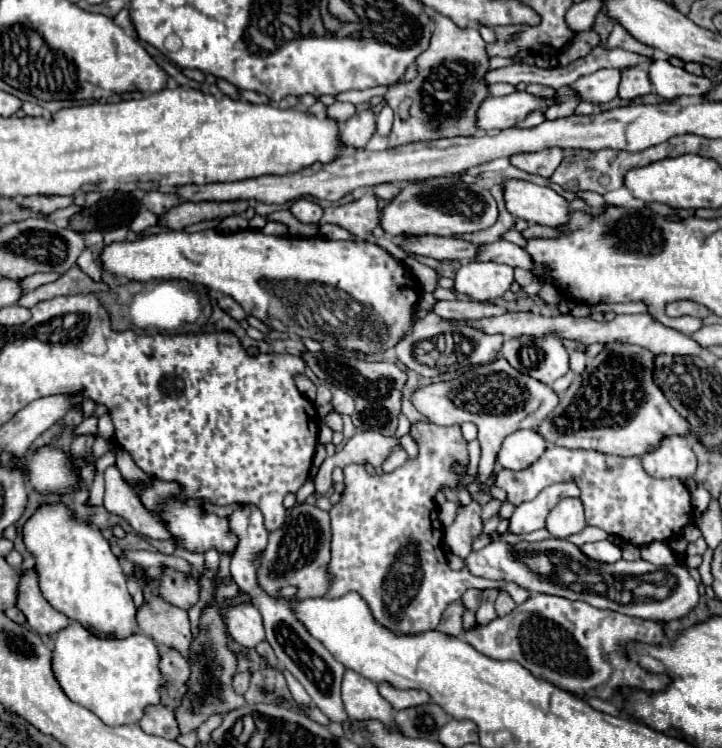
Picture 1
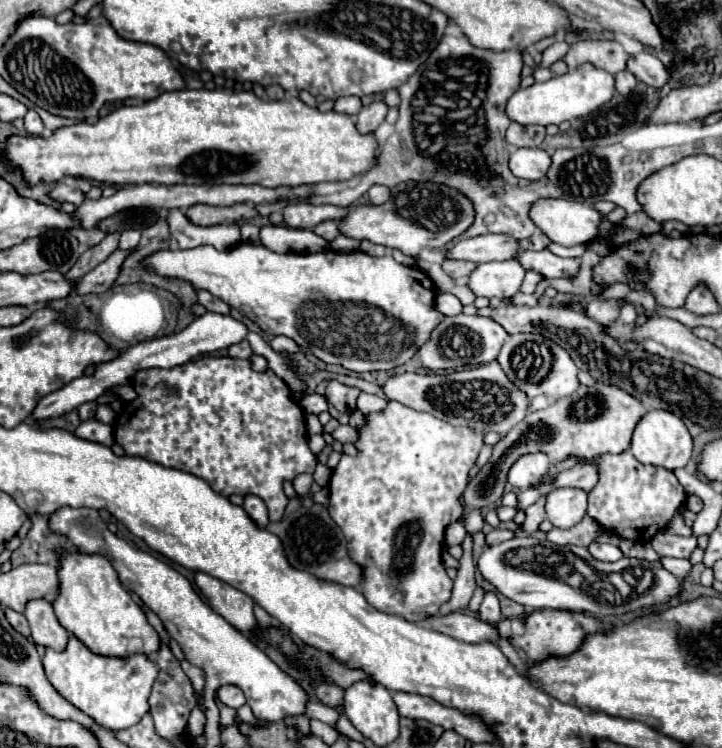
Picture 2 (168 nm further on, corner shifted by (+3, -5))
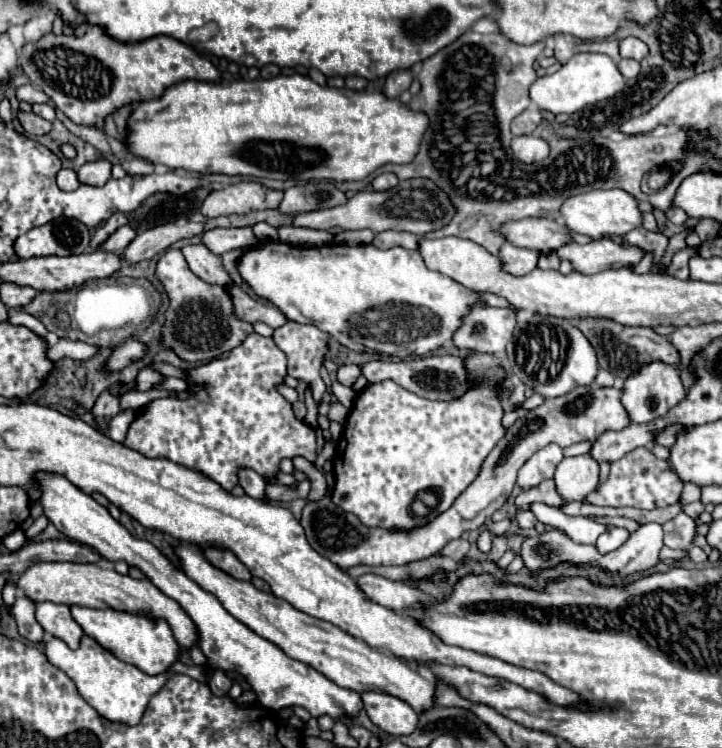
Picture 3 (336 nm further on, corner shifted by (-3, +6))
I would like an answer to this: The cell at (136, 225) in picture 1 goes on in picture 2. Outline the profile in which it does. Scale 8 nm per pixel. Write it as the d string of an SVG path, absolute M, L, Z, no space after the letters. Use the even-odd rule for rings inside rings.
M125 230L121 234L121 242L119 242L119 248L121 250L129 250L129 248L135 248L139 244L139 238L141 238L141 232L139 230Z

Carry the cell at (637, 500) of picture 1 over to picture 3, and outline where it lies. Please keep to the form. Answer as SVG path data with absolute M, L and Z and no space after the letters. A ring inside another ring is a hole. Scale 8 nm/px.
M639 447L639 449L633 449L631 453L623 455L619 461L613 461L607 481L603 485L599 485L591 493L591 497L585 497L583 503L605 505L605 507L655 509L655 507L667 507L667 505L677 503L681 489L683 489L683 483L669 469L669 463L653 457L653 453L647 447Z

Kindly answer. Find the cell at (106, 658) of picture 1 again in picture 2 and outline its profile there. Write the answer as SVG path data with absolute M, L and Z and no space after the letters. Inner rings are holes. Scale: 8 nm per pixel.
M73 634L69 636L69 644L63 652L55 652L51 648L45 652L43 666L47 680L67 702L113 732L131 728L141 720L141 716L149 712L147 698L159 672L155 662L147 654L133 654L125 658L99 656Z

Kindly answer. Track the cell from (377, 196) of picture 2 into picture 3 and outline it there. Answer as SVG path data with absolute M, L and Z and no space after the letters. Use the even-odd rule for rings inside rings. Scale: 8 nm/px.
M381 173L373 179L371 185L373 185L375 191L387 191L387 189L397 185L397 177L395 177L395 173Z

